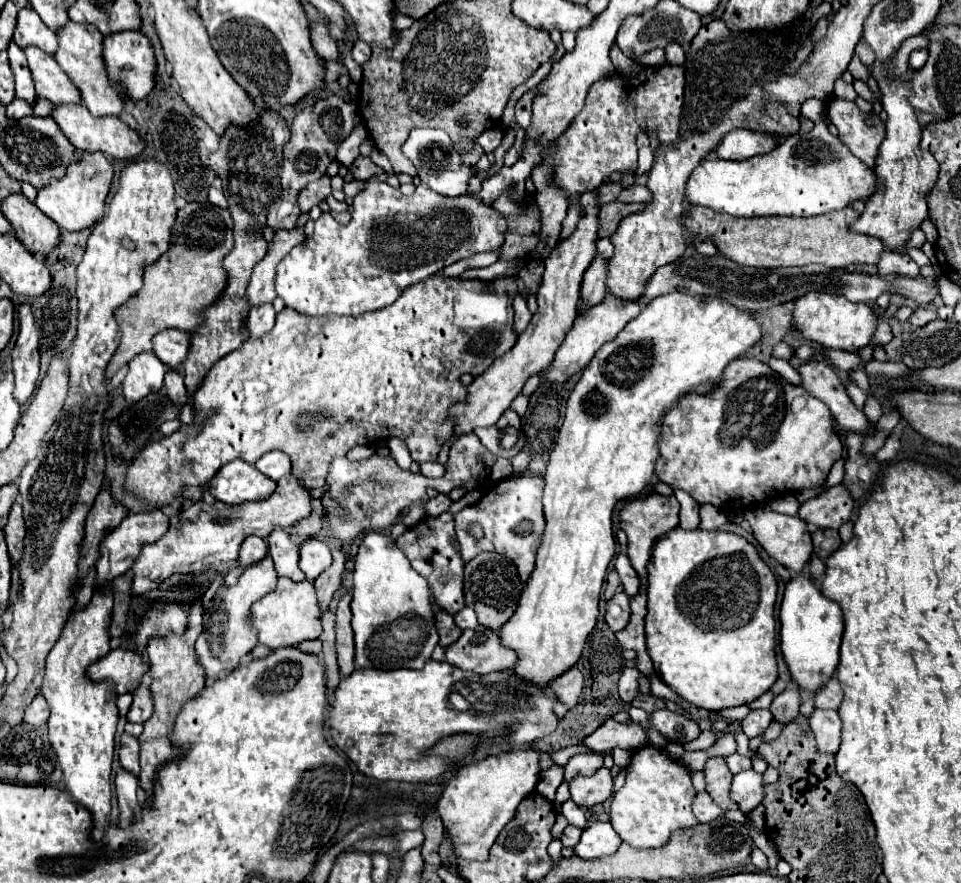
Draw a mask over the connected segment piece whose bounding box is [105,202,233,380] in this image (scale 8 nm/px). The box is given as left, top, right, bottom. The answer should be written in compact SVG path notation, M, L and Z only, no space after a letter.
M187 202L177 212L177 222L171 232L169 250L155 264L145 268L145 284L139 290L139 294L129 298L127 304L121 304L121 308L117 308L117 312L115 312L115 320L121 328L121 344L107 366L105 380L111 380L115 376L115 372L121 366L125 366L133 356L137 356L141 352L149 352L151 336L157 334L159 330L165 330L165 328L177 328L177 330L187 330L187 332L195 330L195 326L199 324L201 310L207 308L209 304L213 304L213 300L217 300L217 296L225 288L227 276L225 276L225 270L221 268L221 262L231 252L231 248L233 248L233 220L227 210L217 208L209 202Z

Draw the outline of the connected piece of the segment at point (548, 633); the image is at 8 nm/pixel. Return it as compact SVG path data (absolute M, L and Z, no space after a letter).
M665 294L651 300L615 340L601 346L583 376L575 384L567 414L545 472L543 510L547 528L537 552L535 570L523 588L517 612L501 628L501 642L515 650L519 662L515 672L537 684L549 684L567 668L577 664L587 636L597 622L597 604L609 562L615 556L613 510L617 502L637 498L655 478L659 456L659 426L663 416L691 392L713 392L729 362L747 354L763 338L763 326L753 312L741 310L717 296Z

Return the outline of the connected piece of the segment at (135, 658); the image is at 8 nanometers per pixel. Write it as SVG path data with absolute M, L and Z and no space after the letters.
M111 650L107 656L99 658L95 664L87 668L87 676L93 682L111 680L115 684L117 694L133 692L139 684L143 674L149 670L149 662L143 660L137 652L131 650Z

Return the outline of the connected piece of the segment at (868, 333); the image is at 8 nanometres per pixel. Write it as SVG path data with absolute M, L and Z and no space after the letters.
M805 294L795 300L793 318L797 330L807 338L825 348L857 352L871 344L871 338L877 332L879 316L867 304L855 304L845 300L845 296L831 296L831 294Z

